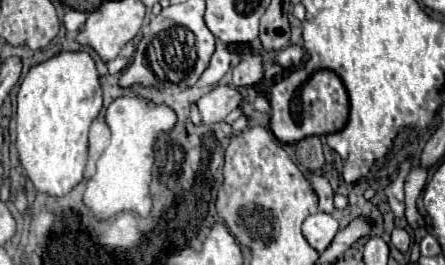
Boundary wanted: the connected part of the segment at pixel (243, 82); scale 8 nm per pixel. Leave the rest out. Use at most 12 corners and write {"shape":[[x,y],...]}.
{"shape":[[258,54],[242,58],[232,70],[236,88],[256,86],[262,80]]}

